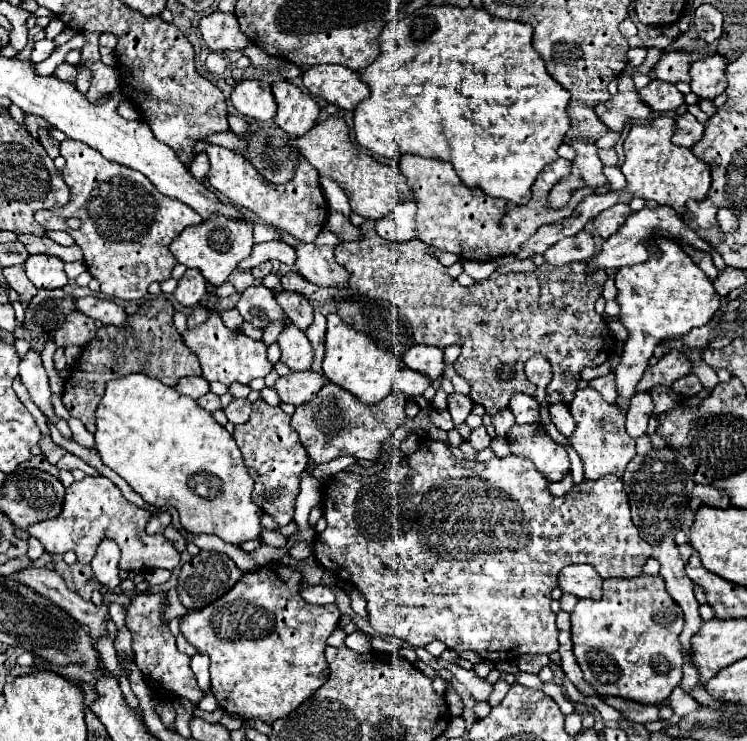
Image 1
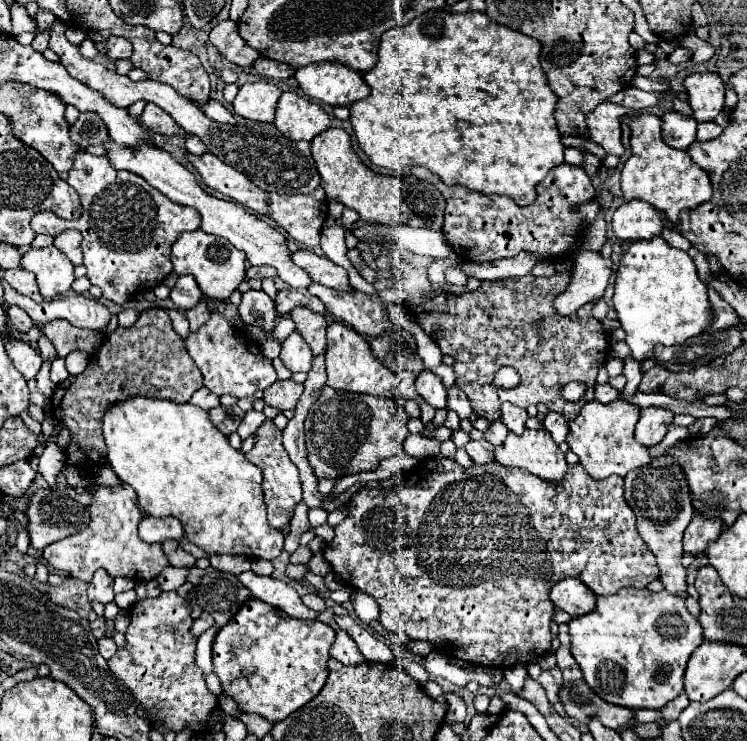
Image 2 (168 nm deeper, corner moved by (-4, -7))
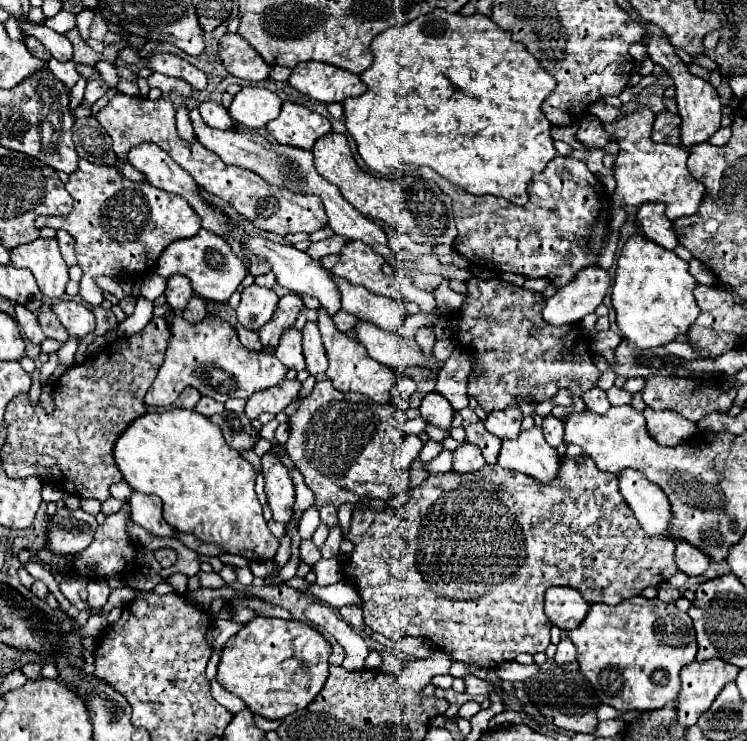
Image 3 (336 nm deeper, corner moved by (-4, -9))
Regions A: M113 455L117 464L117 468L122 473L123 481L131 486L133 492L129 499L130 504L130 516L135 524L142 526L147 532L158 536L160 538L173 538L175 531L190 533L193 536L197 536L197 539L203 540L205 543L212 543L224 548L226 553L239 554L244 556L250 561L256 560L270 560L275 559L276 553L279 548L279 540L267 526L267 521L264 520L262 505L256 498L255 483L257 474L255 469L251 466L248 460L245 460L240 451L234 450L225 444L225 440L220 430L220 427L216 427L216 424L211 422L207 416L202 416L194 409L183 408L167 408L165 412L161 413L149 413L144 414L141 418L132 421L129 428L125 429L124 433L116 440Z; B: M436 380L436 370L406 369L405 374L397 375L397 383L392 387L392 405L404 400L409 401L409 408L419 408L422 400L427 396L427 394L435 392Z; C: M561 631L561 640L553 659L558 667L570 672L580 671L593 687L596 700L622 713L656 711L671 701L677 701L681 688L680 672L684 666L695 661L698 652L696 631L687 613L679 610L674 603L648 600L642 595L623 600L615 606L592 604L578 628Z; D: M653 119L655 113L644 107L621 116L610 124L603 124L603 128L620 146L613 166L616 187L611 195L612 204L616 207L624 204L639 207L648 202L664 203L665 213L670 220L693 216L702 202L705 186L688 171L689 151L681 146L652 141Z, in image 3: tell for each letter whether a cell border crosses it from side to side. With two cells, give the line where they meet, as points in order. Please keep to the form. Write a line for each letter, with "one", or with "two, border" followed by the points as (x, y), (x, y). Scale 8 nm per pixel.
A: two, border (133, 491), (156, 495), (162, 505), (162, 517), (175, 530)
B: two, border (405, 372), (415, 385), (415, 394), (409, 401)
C: two, border (568, 631), (567, 635), (576, 648), (579, 670)
D: one

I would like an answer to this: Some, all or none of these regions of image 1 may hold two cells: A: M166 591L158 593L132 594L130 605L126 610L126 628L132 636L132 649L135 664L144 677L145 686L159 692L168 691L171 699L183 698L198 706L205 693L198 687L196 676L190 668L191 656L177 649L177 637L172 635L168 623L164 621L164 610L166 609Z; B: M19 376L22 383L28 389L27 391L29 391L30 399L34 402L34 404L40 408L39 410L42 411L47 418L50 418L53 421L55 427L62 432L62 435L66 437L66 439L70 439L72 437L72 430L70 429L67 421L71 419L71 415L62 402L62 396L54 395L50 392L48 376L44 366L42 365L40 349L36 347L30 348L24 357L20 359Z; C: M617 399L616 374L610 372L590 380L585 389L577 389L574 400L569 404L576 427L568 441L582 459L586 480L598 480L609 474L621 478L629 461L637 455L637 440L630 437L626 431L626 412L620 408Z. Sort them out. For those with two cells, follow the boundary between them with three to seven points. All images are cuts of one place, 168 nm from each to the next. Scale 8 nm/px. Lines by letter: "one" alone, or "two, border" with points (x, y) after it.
A: one
B: two, border (52, 393), (49, 398), (52, 410), (66, 422)
C: two, border (588, 386), (591, 386), (605, 399), (615, 402)

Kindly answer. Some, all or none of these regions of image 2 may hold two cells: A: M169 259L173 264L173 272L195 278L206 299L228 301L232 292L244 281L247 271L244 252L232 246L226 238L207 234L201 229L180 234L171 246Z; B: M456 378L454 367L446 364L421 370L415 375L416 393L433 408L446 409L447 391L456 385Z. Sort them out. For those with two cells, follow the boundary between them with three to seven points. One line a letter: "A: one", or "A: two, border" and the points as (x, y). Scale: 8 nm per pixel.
A: one
B: two, border (431, 371), (441, 379), (447, 390)

